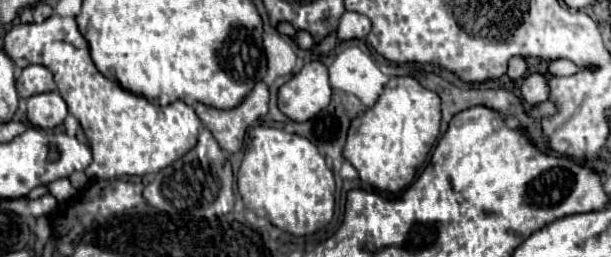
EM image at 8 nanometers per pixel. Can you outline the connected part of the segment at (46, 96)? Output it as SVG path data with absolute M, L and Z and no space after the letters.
M56 91L32 95L26 103L28 103L28 121L40 129L54 129L62 125L68 115L66 101Z

